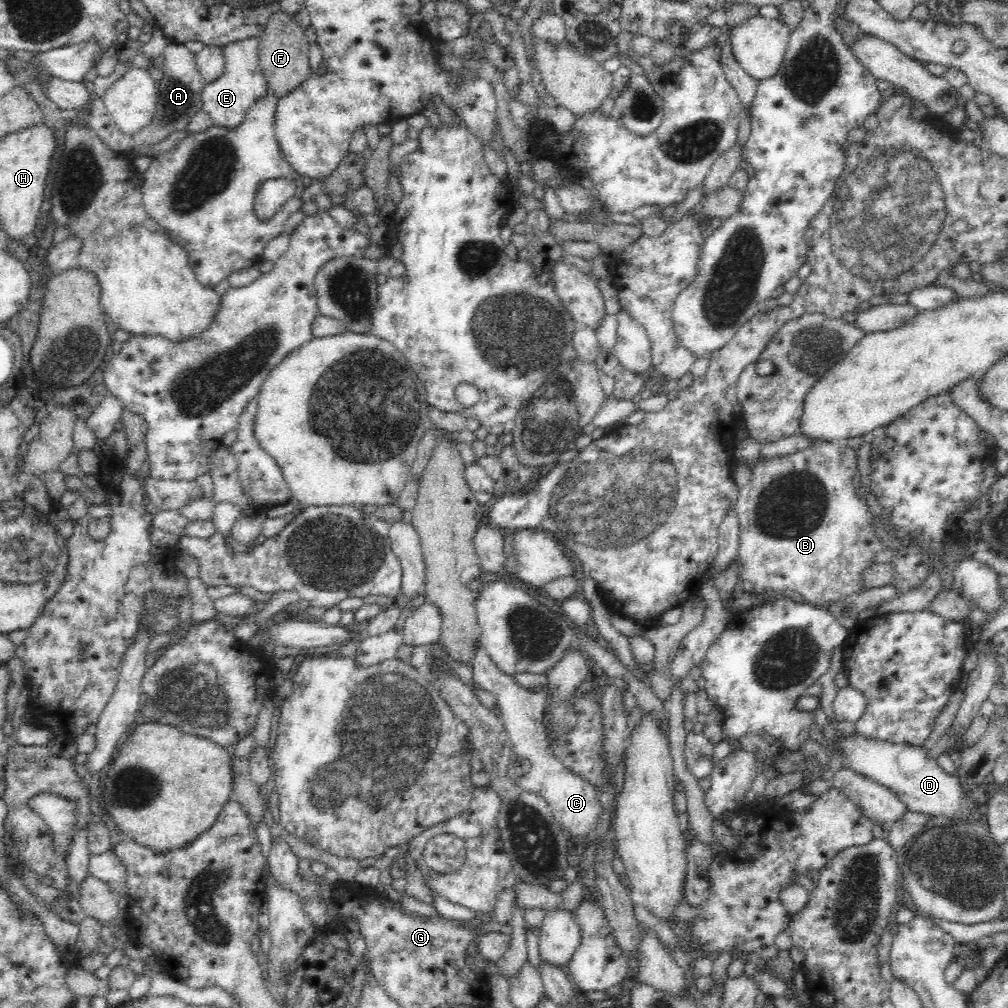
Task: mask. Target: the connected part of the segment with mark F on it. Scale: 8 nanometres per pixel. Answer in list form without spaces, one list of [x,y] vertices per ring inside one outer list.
[[[286,12],[271,14],[269,22],[258,37],[259,66],[270,91],[278,97],[286,96],[313,73],[309,64],[309,42],[305,29],[294,15]]]

